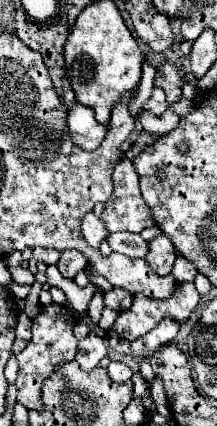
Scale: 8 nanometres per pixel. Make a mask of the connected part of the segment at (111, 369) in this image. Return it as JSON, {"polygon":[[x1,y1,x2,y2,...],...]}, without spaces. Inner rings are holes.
{"polygon":[[110,362,106,370,108,370,108,376,110,376,114,382,128,382,128,380,132,378,130,368,128,368,126,364,122,364,122,362]]}

